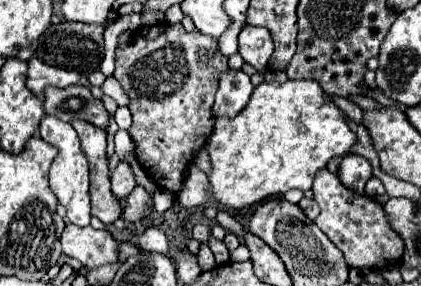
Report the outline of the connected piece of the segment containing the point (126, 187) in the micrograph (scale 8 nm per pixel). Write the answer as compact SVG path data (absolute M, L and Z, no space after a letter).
M124 161L118 163L118 167L112 171L110 179L112 179L112 193L114 193L118 199L128 197L130 191L136 187L134 173L132 173L132 169L130 169Z

